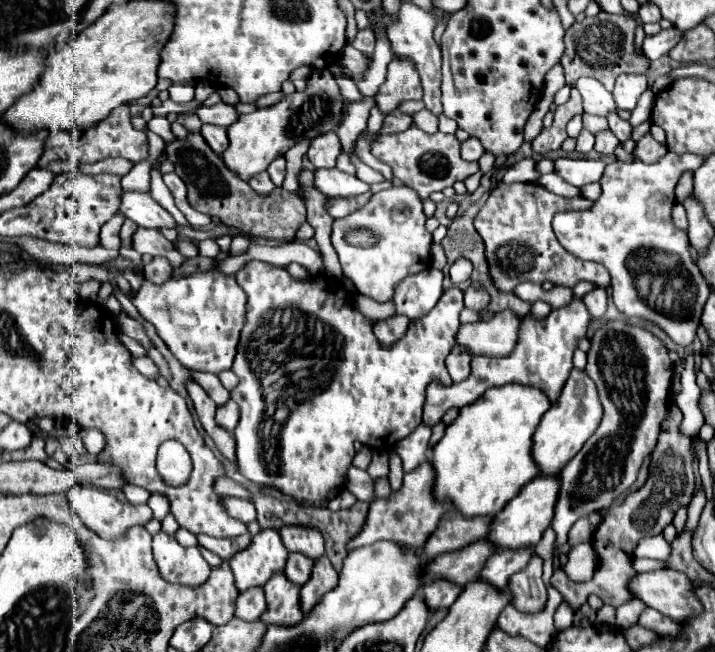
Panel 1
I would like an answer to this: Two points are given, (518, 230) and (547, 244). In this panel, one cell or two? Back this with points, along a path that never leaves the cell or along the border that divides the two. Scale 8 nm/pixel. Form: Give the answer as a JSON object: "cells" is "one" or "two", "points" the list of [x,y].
{"cells":"one","points":[[540,233]]}

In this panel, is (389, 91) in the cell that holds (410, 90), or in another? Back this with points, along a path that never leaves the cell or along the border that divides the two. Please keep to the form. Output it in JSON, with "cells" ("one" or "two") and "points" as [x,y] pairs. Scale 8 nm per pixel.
{"cells":"one","points":[[398,85]]}

